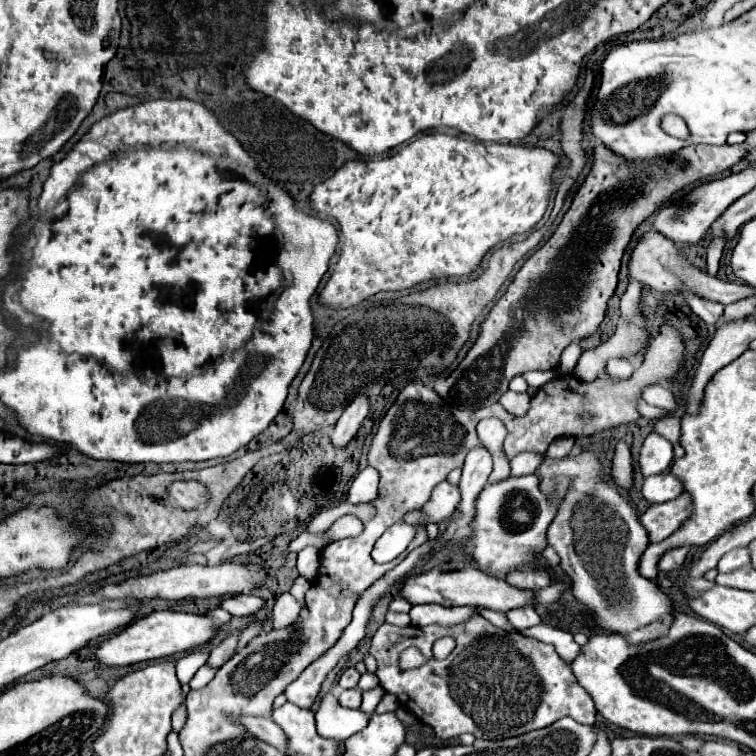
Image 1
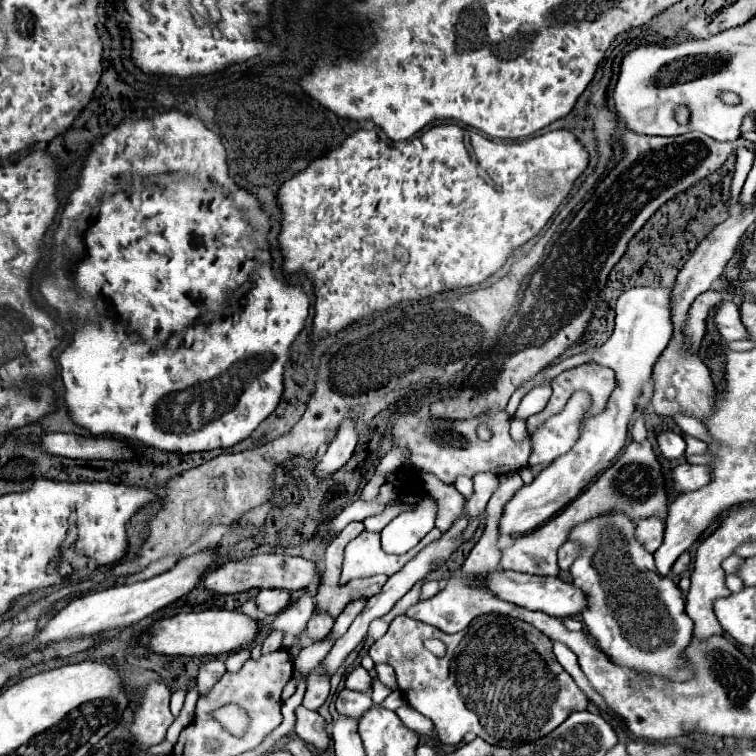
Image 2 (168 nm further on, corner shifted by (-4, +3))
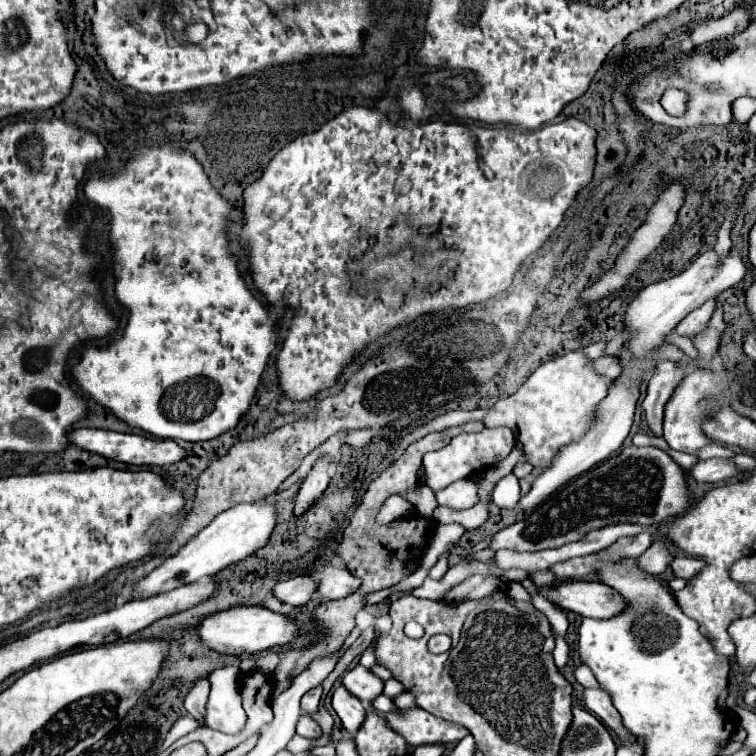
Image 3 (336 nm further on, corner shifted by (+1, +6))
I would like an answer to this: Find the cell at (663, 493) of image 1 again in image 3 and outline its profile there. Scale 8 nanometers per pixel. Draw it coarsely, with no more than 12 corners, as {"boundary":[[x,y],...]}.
{"boundary":[[699,460],[691,470],[697,482],[725,482],[741,470],[733,460]]}

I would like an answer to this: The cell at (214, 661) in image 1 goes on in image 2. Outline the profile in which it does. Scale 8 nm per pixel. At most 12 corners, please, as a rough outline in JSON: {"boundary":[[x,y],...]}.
{"boundary":[[224,659],[206,661],[196,677],[200,695],[226,673]]}

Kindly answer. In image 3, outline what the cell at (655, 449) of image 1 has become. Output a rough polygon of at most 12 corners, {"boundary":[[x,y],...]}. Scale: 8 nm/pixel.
{"boundary":[[697,366],[665,404],[663,438],[697,454],[701,430],[731,408],[735,372]]}

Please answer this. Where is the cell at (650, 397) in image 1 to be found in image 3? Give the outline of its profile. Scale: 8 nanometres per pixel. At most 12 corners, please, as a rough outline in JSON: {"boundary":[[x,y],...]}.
{"boundary":[[663,536],[637,558],[639,570],[657,576],[671,554]]}

